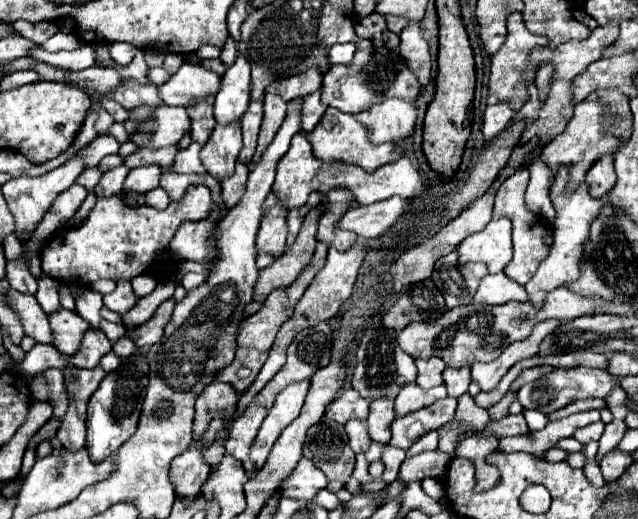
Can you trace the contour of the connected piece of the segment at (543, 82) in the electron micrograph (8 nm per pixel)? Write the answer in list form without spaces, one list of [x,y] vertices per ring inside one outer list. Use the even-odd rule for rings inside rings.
[[[542,63],[536,75],[536,87],[538,87],[538,95],[540,101],[546,99],[548,91],[550,91],[550,83],[552,83],[552,73],[554,73],[554,65],[552,63]]]

